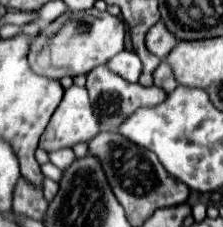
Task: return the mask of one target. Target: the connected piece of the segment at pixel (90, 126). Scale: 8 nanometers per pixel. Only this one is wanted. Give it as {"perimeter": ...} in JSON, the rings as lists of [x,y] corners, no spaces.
{"perimeter":[[[72,85],[64,91],[64,99],[54,111],[46,131],[40,137],[40,147],[48,153],[74,147],[80,141],[90,141],[100,133],[100,123],[92,111],[86,87]]]}

